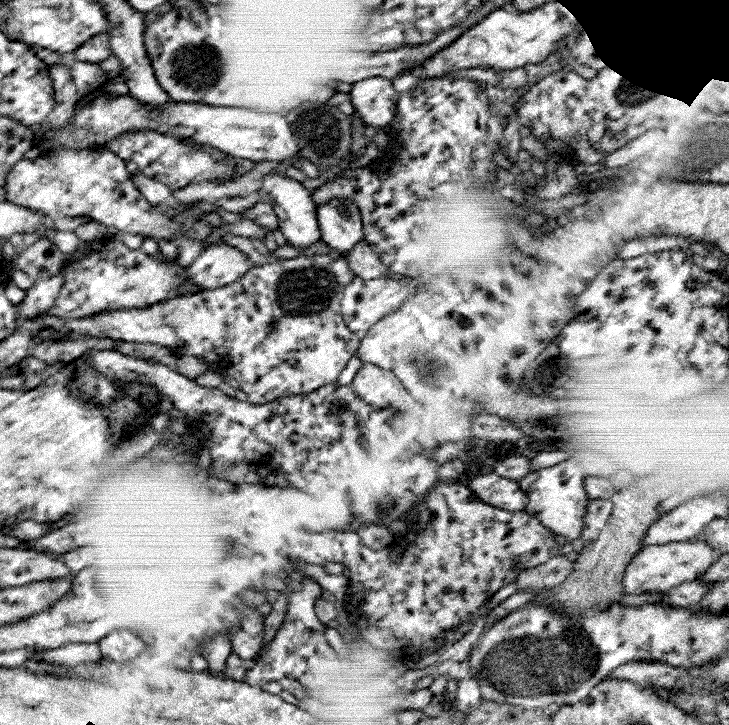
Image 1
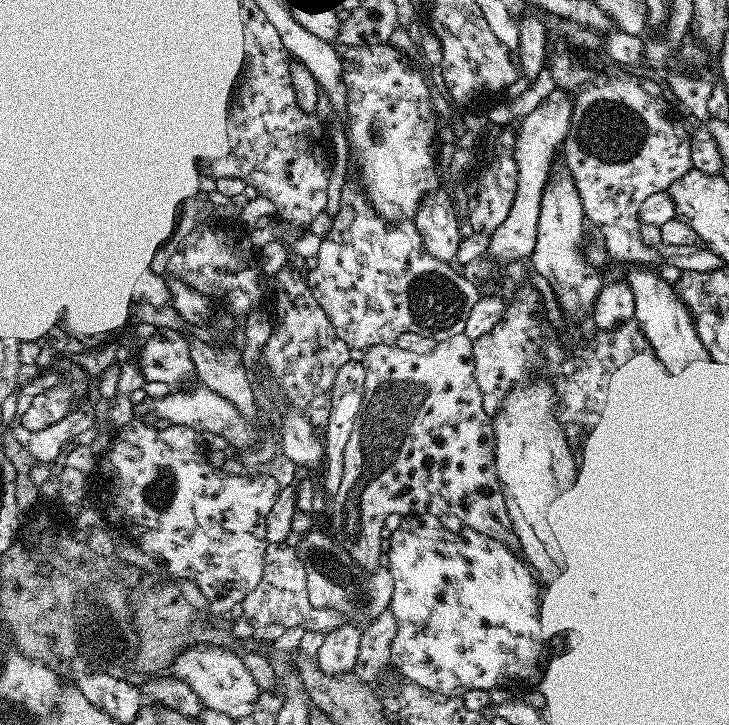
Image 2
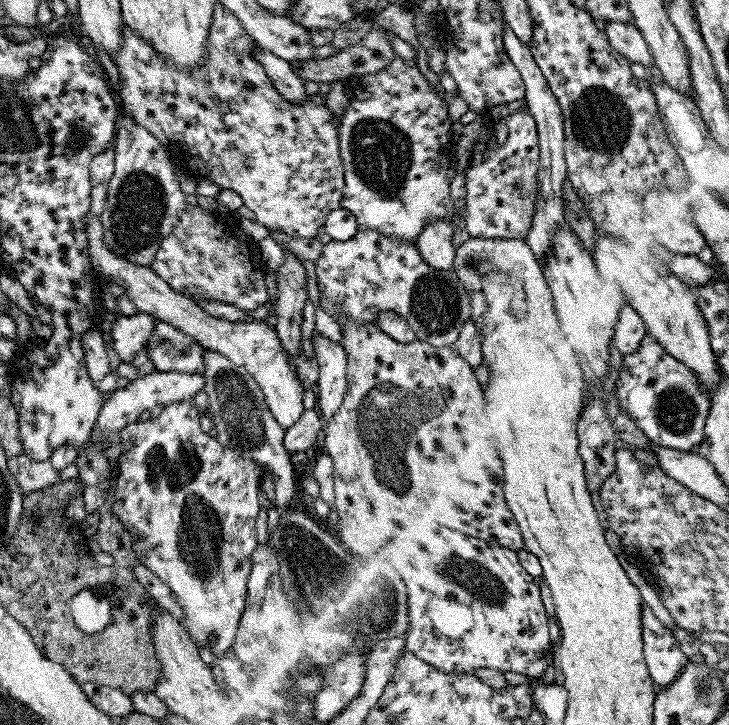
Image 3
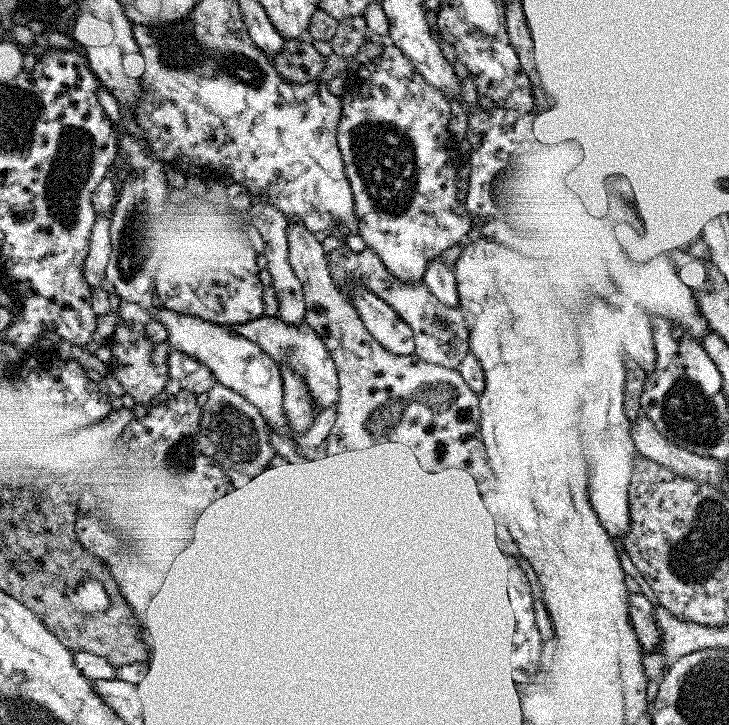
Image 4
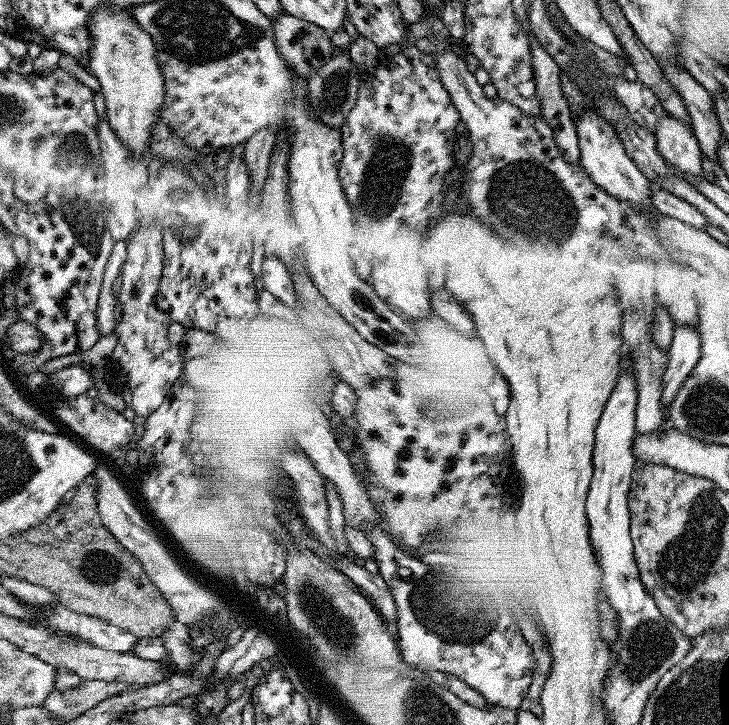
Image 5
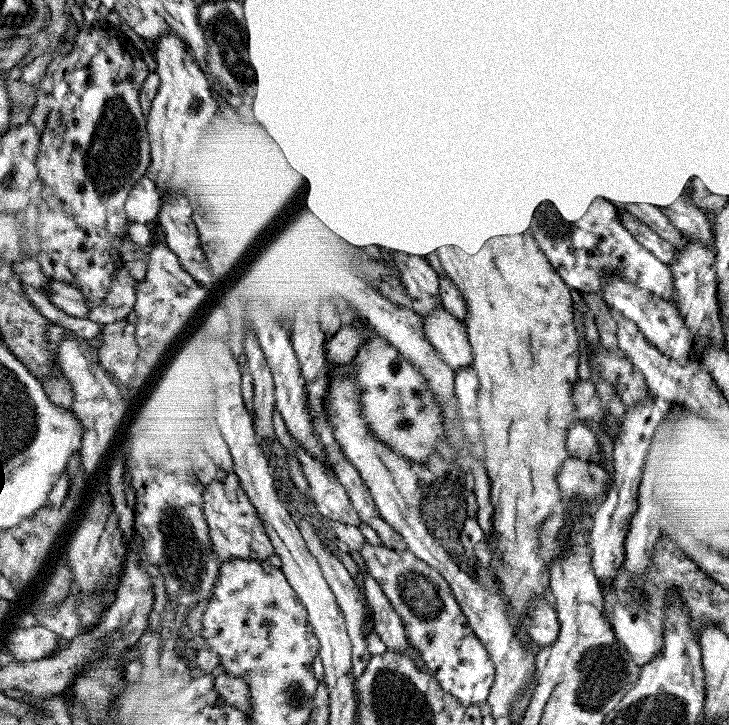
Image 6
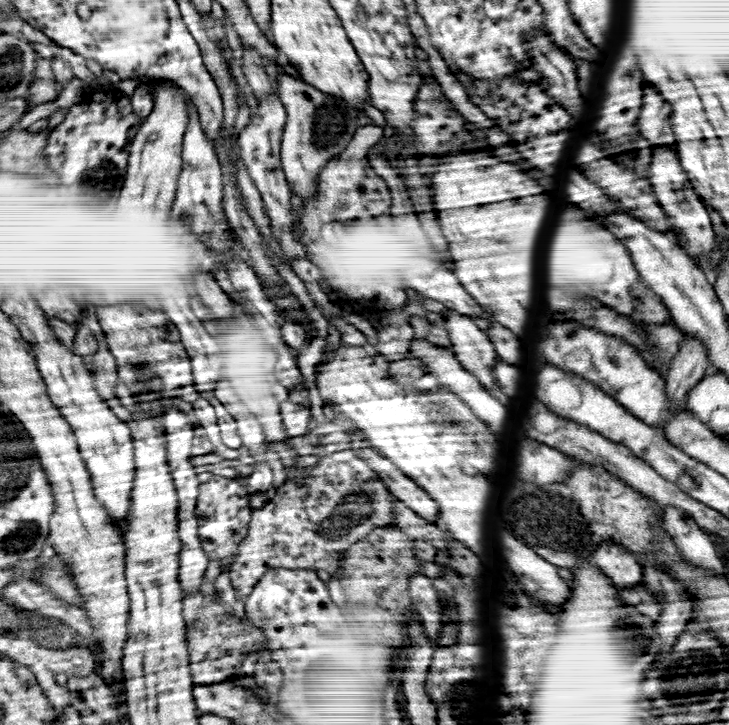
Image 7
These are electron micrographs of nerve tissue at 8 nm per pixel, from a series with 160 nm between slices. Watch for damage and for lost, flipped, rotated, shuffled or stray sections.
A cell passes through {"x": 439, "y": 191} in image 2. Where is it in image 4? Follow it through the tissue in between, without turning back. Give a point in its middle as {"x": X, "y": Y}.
{"x": 440, "y": 280}

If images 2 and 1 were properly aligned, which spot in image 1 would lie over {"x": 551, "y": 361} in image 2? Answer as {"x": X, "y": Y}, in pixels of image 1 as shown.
{"x": 423, "y": 182}

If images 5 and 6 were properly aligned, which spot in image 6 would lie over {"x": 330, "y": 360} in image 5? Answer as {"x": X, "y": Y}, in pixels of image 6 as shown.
{"x": 326, "y": 317}

